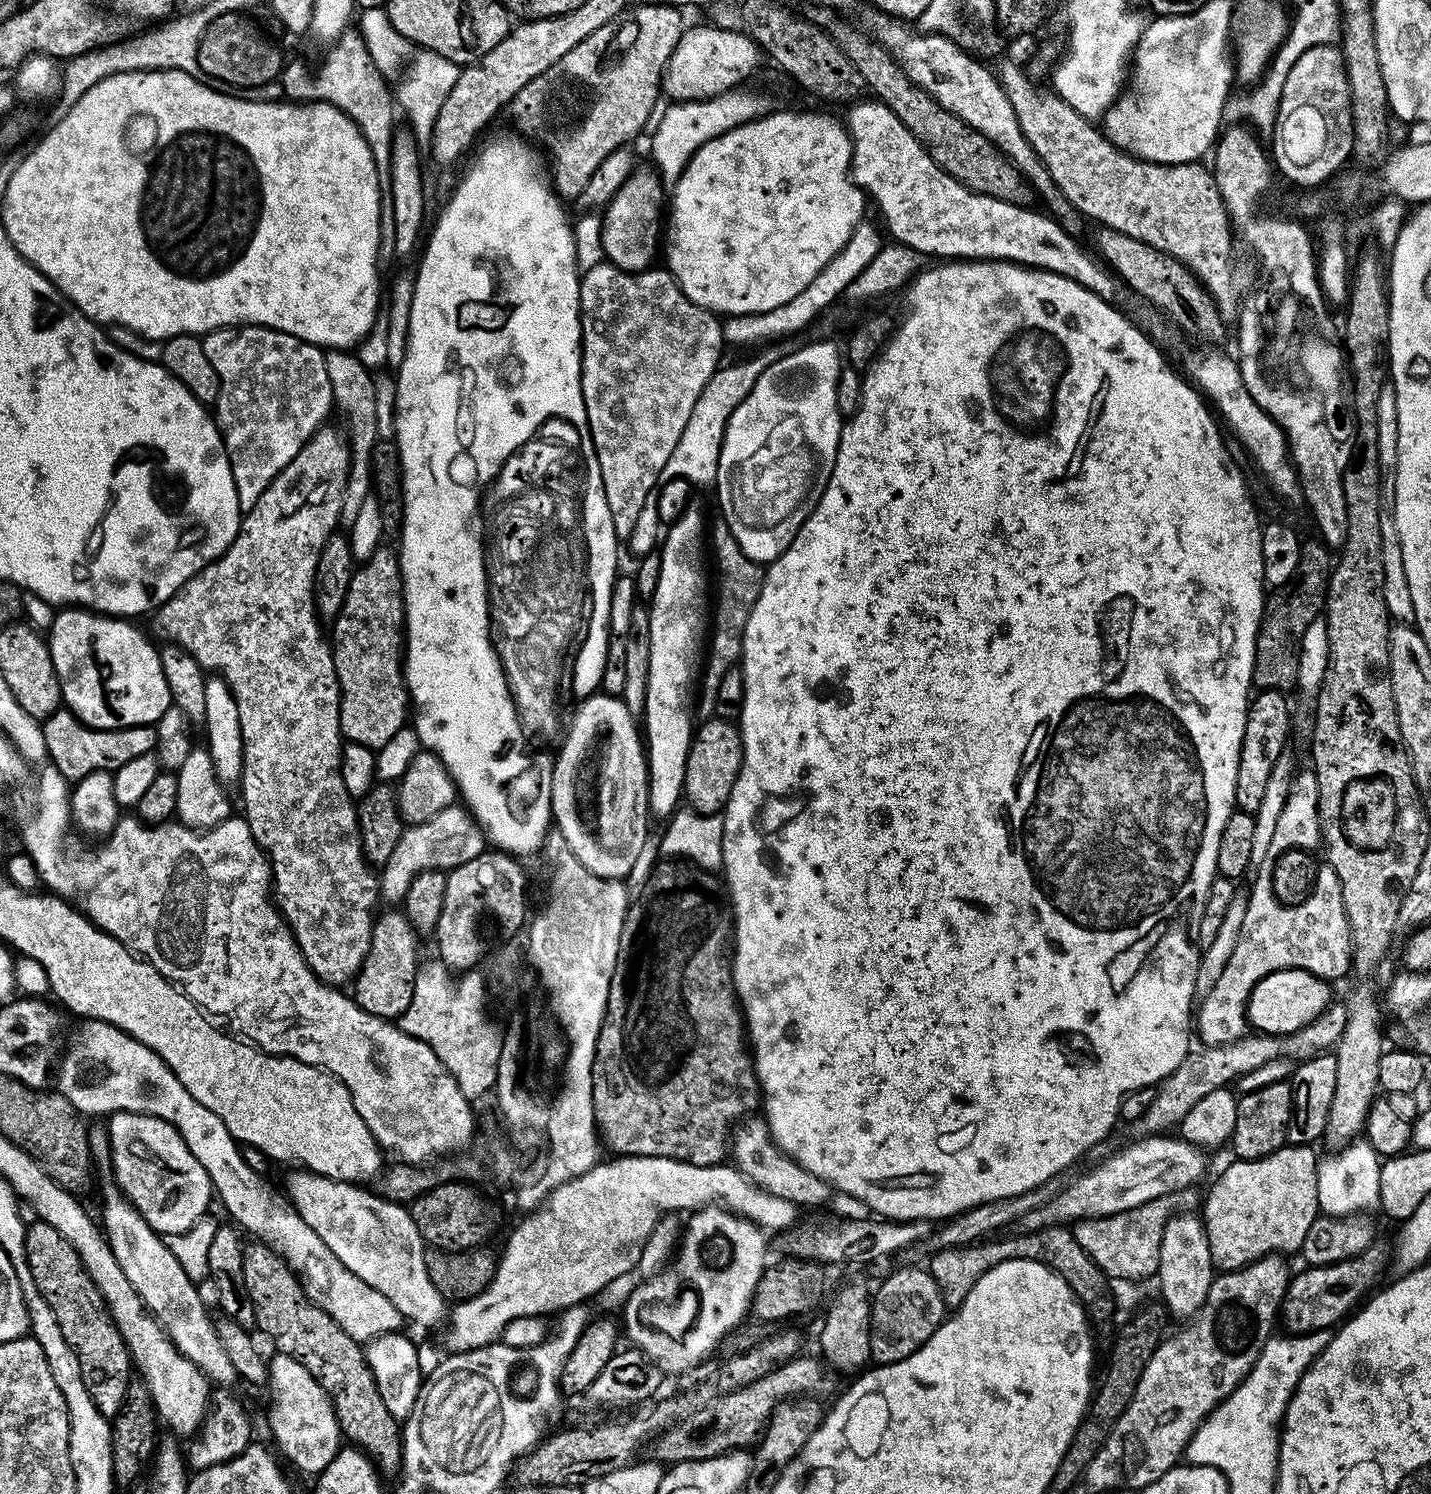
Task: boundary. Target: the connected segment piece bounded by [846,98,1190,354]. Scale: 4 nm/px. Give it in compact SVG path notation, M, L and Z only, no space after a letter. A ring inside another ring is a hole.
M864 98L851 105L847 112L846 127L852 139L851 179L864 189L871 203L873 200L880 207L883 227L886 232L888 227L892 235L889 237L895 243L905 244L930 258L959 258L964 262L999 260L1056 272L1098 294L1098 298L1121 312L1157 348L1166 346L1166 354L1172 342L1190 342L1163 310L1155 308L1146 297L1124 283L1091 251L1083 252L1079 242L1059 224L1059 219L962 186L934 163L914 134L902 126L885 104Z

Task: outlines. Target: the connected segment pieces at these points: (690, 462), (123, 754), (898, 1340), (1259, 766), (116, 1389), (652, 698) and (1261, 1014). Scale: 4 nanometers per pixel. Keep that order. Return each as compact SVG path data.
M756 356L753 360L744 360L741 364L721 366L706 382L702 394L698 394L698 402L694 402L694 410L690 410L690 422L686 422L686 430L682 430L682 438L678 438L678 446L674 446L674 454L670 454L670 462L666 462L665 473L675 474L692 481L693 485L715 485L716 467L722 450L722 442L726 434L726 426L730 422L730 414L754 390L754 382L770 366L773 357Z
M61 706L50 718L42 722L45 734L45 750L51 767L62 774L62 778L75 782L86 778L86 774L95 772L115 772L130 758L138 758L142 754L152 752L156 747L156 729L152 726L135 728L91 728L67 707Z
M927 1267L900 1268L889 1271L879 1281L880 1289L875 1289L871 1297L872 1313L870 1314L870 1354L877 1365L902 1362L910 1354L914 1354L938 1330L938 1326L946 1319L946 1305L938 1290L938 1282L929 1274Z
M1260 690L1249 699L1246 726L1242 730L1242 746L1238 754L1238 778L1234 782L1234 798L1236 808L1242 812L1254 814L1258 806L1262 806L1262 797L1266 794L1266 786L1270 782L1270 773L1278 766L1278 758L1285 755L1288 735L1292 732L1292 708L1288 705L1289 697L1274 690Z
M43 1222L35 1223L29 1223L24 1234L26 1262L30 1266L30 1274L34 1274L34 1286L38 1286L38 1294L42 1294L50 1310L54 1310L54 1318L58 1318L58 1326L62 1326L62 1338L66 1338L70 1350L74 1350L78 1358L78 1366L82 1366L82 1382L86 1382L86 1390L90 1390L90 1398L94 1398L94 1406L98 1406L98 1410L104 1416L114 1417L124 1405L126 1390L134 1378L132 1355L128 1352L118 1326L112 1320L108 1303L102 1298L98 1286L94 1286L74 1246L70 1246L70 1242L62 1238L62 1234L54 1230L54 1226Z
M689 506L676 521L667 525L666 531L662 536L662 547L659 549L659 553L660 573L658 574L658 586L654 590L650 607L648 608L648 617L650 618L650 674L646 682L646 702L644 703L642 713L642 736L646 741L646 755L648 758L648 802L650 812L653 817L664 816L663 818L668 818L677 811L678 805L681 803L684 795L686 758L688 757L688 751L694 739L694 723L692 724L692 712L694 716L694 689L697 687L698 677L702 672L702 661L706 656L706 633L710 628L710 576L709 573L708 576L704 573L704 556L706 560L706 520L704 524L704 516L696 509L696 506Z
M1287 968L1281 972L1270 974L1262 978L1252 988L1252 994L1248 998L1248 1022L1257 1033L1265 1036L1289 1036L1300 1028L1315 1025L1315 1020L1324 1012L1332 992L1329 981L1321 980L1313 972L1307 972L1304 968Z

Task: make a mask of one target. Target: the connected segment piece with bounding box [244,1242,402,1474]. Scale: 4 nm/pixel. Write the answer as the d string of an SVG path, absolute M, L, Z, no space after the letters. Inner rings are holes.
M252 1242L244 1248L246 1290L254 1306L256 1328L272 1339L275 1351L297 1360L326 1390L332 1400L340 1423L343 1439L368 1455L381 1473L387 1474L402 1464L402 1424L386 1410L382 1394L374 1382L368 1357L361 1341L350 1338L326 1310L322 1310L304 1295L300 1283L289 1264L276 1251L261 1242Z

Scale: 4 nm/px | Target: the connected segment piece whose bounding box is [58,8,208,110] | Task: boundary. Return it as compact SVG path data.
M194 8L185 13L185 16L178 20L171 19L156 29L145 31L148 33L126 44L113 42L97 50L83 52L81 56L71 57L65 63L68 65L63 65L60 74L58 97L60 96L63 104L62 108L66 110L72 108L74 102L78 102L91 86L119 72L161 72L167 68L179 68L182 73L199 77L201 71L198 64L198 44L203 31L207 28L208 20L205 9L202 8Z

